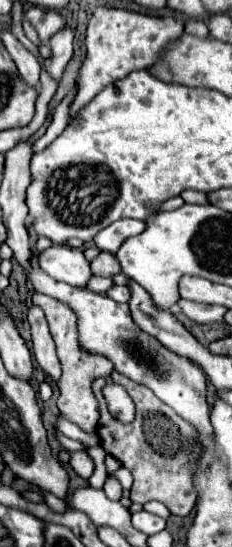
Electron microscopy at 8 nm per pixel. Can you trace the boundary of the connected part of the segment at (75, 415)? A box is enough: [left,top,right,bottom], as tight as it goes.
[33,292,113,434]

